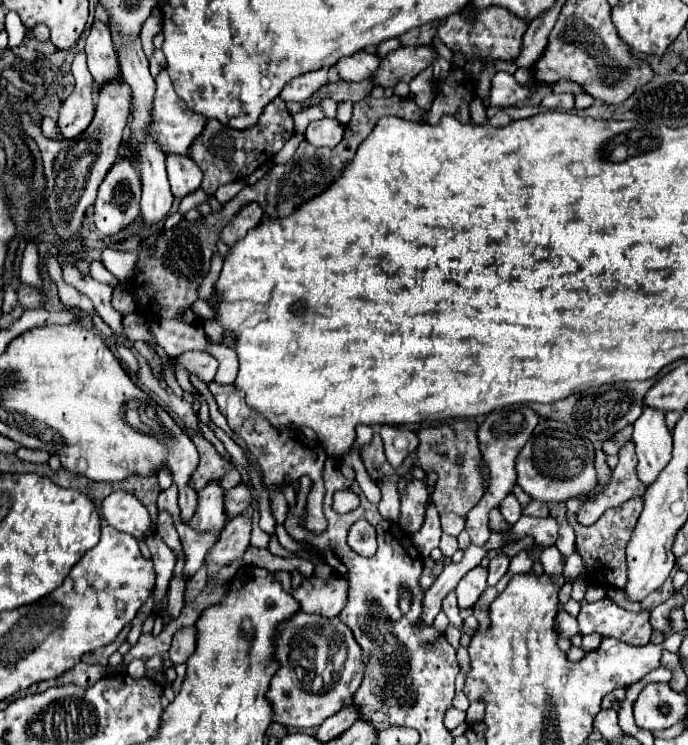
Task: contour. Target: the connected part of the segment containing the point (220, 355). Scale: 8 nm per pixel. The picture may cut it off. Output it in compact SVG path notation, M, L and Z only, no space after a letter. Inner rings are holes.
M208 342L207 350L201 351L209 352L215 356L219 362L219 367L214 380L223 385L233 384L239 370L238 357L235 351L222 345L210 345Z

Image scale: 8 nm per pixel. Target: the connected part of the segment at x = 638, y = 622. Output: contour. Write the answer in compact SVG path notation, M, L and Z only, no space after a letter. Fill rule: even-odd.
M603 598L593 604L583 604L579 612L581 634L609 634L615 640L621 640L635 646L649 643L651 637L651 624L649 612L627 612L617 606L613 600Z

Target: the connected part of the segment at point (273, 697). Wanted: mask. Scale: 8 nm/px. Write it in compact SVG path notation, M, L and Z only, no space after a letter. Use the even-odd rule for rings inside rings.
M299 610L277 624L275 646L273 654L279 668L271 680L269 692L265 694L273 708L275 722L287 728L317 728L325 718L353 702L365 666L359 644L339 618L323 618Z

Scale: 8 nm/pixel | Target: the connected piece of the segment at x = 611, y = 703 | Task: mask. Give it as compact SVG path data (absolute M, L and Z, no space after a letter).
M617 688L617 690L613 690L611 694L607 694L607 696L603 698L603 708L615 708L615 710L619 710L621 700L625 698L625 690L627 690L627 688Z

